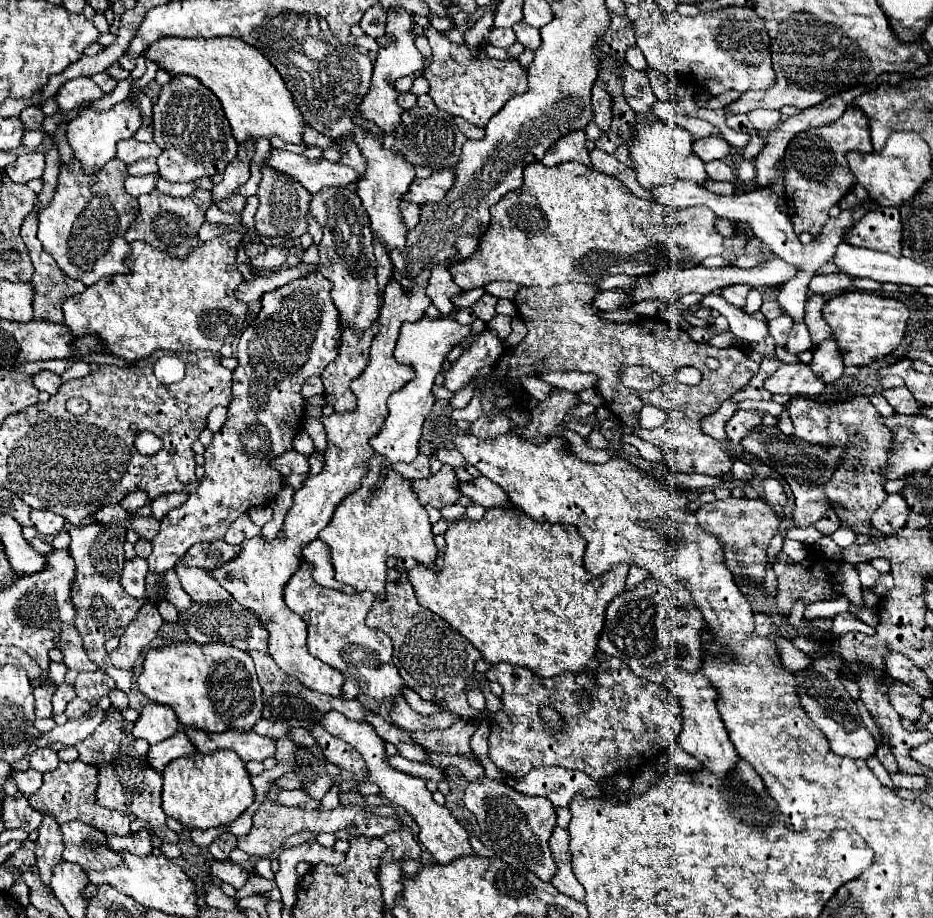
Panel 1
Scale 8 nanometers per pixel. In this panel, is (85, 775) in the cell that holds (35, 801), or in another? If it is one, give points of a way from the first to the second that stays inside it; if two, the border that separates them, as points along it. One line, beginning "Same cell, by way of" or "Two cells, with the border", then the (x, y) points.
Same cell, by way of (64, 778)

